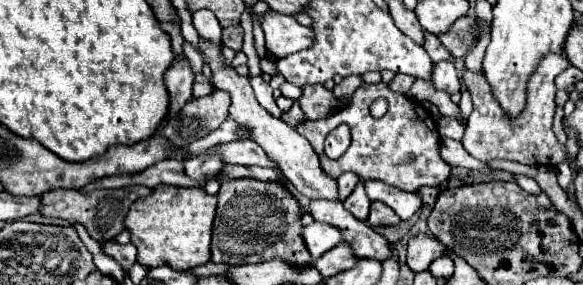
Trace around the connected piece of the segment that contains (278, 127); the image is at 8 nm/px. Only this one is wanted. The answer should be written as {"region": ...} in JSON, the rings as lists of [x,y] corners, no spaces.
{"region":[[[201,38],[199,48],[205,52],[211,70],[213,70],[213,84],[217,90],[225,90],[231,94],[231,108],[229,114],[231,118],[241,124],[247,126],[251,130],[251,140],[255,140],[269,158],[273,158],[279,166],[283,176],[287,178],[287,182],[291,182],[303,196],[315,200],[315,198],[323,198],[323,200],[337,200],[337,180],[325,176],[325,172],[321,170],[321,162],[317,158],[317,152],[309,146],[309,140],[301,134],[297,134],[297,130],[293,126],[289,126],[287,122],[273,118],[263,106],[259,106],[253,88],[249,84],[249,78],[243,78],[235,72],[235,68],[223,68],[221,66],[221,44],[209,44]]]}

